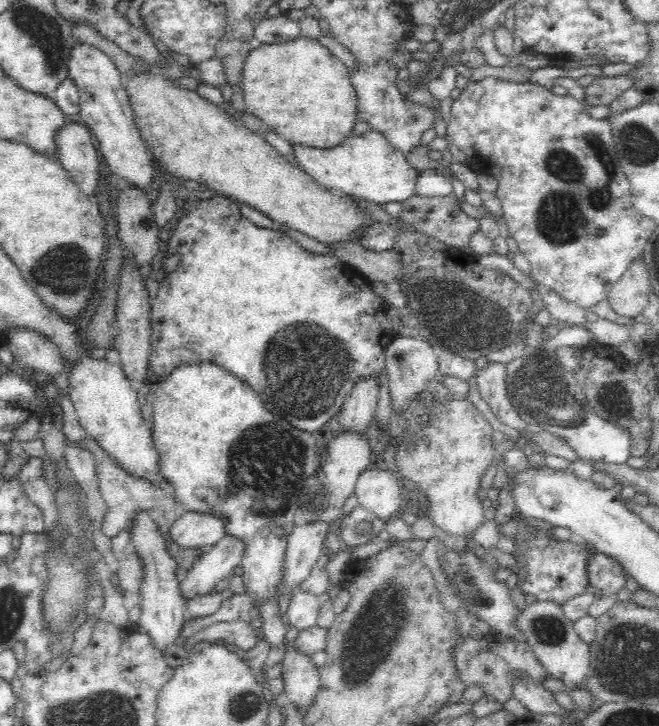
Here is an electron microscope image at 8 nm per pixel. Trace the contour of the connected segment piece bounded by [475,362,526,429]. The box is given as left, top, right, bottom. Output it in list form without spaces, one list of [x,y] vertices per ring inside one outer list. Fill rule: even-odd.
[[[488,362],[475,378],[481,397],[492,412],[504,424],[512,428],[524,428],[526,422],[514,408],[507,389],[508,366],[500,362]]]

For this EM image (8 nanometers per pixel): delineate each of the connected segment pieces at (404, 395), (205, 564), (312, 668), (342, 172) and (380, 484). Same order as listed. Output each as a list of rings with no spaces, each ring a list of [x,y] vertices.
[[[392,334],[385,352],[385,368],[389,374],[392,407],[396,415],[407,403],[412,402],[416,393],[426,390],[425,385],[432,378],[438,377],[438,349],[421,335],[402,336]]]
[[[227,534],[224,536],[222,540],[219,540],[212,546],[210,552],[203,554],[203,556],[195,562],[193,569],[183,577],[184,597],[192,597],[195,595],[205,596],[209,594],[215,585],[218,585],[223,579],[229,577],[238,566],[241,566],[247,548],[248,543],[243,536],[236,536],[235,534]]]
[[[286,643],[285,649],[281,661],[283,697],[300,708],[308,708],[321,683],[319,667],[314,665],[311,654],[300,652],[294,644]]]
[[[368,129],[360,136],[352,135],[329,148],[294,145],[299,166],[313,175],[323,188],[350,192],[372,202],[402,202],[416,193],[422,170],[411,164],[407,156],[393,148],[380,132]]]
[[[381,464],[361,471],[354,495],[358,504],[382,519],[389,519],[406,497],[398,475],[391,473]]]

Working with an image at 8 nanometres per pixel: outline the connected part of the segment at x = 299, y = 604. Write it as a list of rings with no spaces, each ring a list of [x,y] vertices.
[[[295,591],[285,612],[288,626],[296,628],[299,632],[315,626],[317,624],[318,608],[321,604],[320,596]]]

